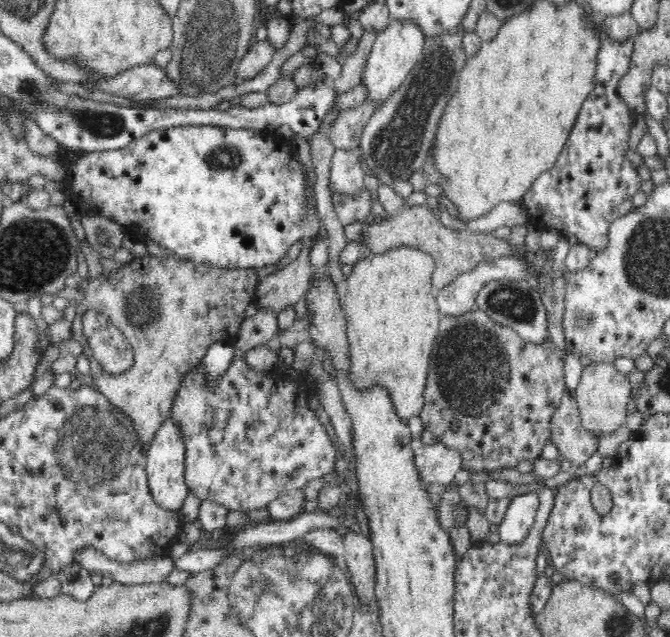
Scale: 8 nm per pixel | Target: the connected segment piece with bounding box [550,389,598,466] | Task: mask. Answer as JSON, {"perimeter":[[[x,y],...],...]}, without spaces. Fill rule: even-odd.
{"perimeter":[[[566,389],[559,402],[559,408],[550,420],[550,439],[565,460],[584,465],[598,450],[598,437],[582,426],[576,399],[568,395]]]}

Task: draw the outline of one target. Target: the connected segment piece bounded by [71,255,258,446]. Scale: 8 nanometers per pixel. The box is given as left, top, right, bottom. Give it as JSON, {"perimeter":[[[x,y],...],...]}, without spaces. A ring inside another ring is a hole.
{"perimeter":[[[146,255],[146,258],[134,258],[133,260],[132,266],[126,266],[126,268],[116,270],[116,272],[106,272],[104,270],[100,277],[90,280],[83,301],[76,306],[77,313],[72,320],[71,334],[80,342],[83,347],[82,353],[90,361],[91,373],[89,378],[93,379],[94,385],[98,387],[98,392],[101,392],[110,404],[122,410],[122,413],[133,420],[134,428],[136,428],[137,435],[140,436],[141,443],[147,446],[150,444],[150,440],[154,438],[156,430],[162,426],[162,420],[171,414],[171,408],[176,396],[182,396],[185,374],[188,371],[193,371],[193,368],[202,361],[210,345],[224,342],[226,338],[236,337],[240,334],[241,324],[246,320],[244,310],[251,303],[250,298],[252,298],[252,294],[256,289],[258,275],[256,270],[252,268],[222,270],[217,265],[194,266],[192,262],[178,262],[176,268],[174,268],[174,260],[170,260],[170,258],[166,258],[166,260],[148,258],[148,255]],[[140,288],[148,288],[148,292],[152,290],[154,294],[158,294],[158,310],[160,310],[158,320],[148,324],[148,328],[144,328],[144,330],[130,324],[126,320],[126,316],[122,312],[118,312],[118,310],[126,310],[126,296],[130,296],[132,292],[136,292]],[[88,309],[106,315],[108,320],[112,321],[122,331],[122,334],[132,345],[134,362],[122,375],[104,371],[102,365],[98,363],[89,350],[82,324],[82,315]]]}

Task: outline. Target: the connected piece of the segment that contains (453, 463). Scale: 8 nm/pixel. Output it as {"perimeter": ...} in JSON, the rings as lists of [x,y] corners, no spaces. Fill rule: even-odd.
{"perimeter":[[[437,441],[432,445],[416,445],[414,464],[427,484],[447,486],[452,484],[456,472],[461,469],[462,457],[458,451]]]}

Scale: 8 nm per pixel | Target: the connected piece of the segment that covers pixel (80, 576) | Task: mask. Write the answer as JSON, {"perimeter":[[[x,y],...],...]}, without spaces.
{"perimeter":[[[76,562],[64,567],[56,578],[60,581],[61,594],[74,597],[79,601],[88,600],[95,589],[88,570]]]}

